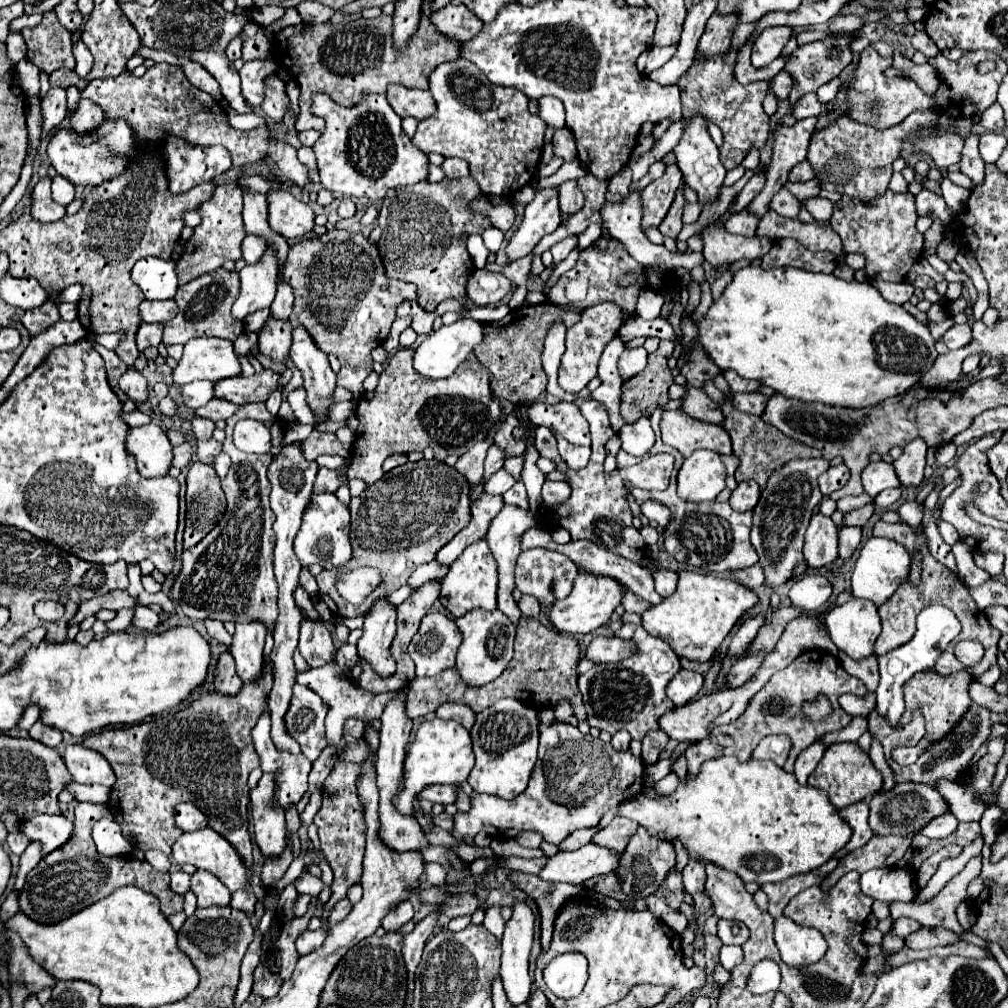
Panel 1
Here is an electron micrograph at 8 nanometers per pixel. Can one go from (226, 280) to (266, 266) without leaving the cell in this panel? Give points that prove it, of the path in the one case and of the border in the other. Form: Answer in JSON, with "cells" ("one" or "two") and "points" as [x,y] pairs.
{"cells":"two","points":[[238,273],[240,277],[240,293],[237,297],[237,300],[235,301],[235,304],[232,306],[232,314],[233,317],[243,320]]}

